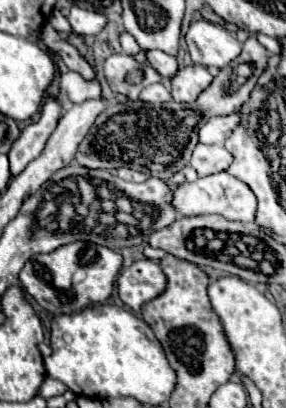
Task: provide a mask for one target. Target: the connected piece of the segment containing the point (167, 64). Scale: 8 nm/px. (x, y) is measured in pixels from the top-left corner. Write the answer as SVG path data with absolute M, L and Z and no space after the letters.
M148 50L146 58L164 78L172 78L176 74L176 70L178 70L176 58L170 56L170 54L162 54L162 50Z

